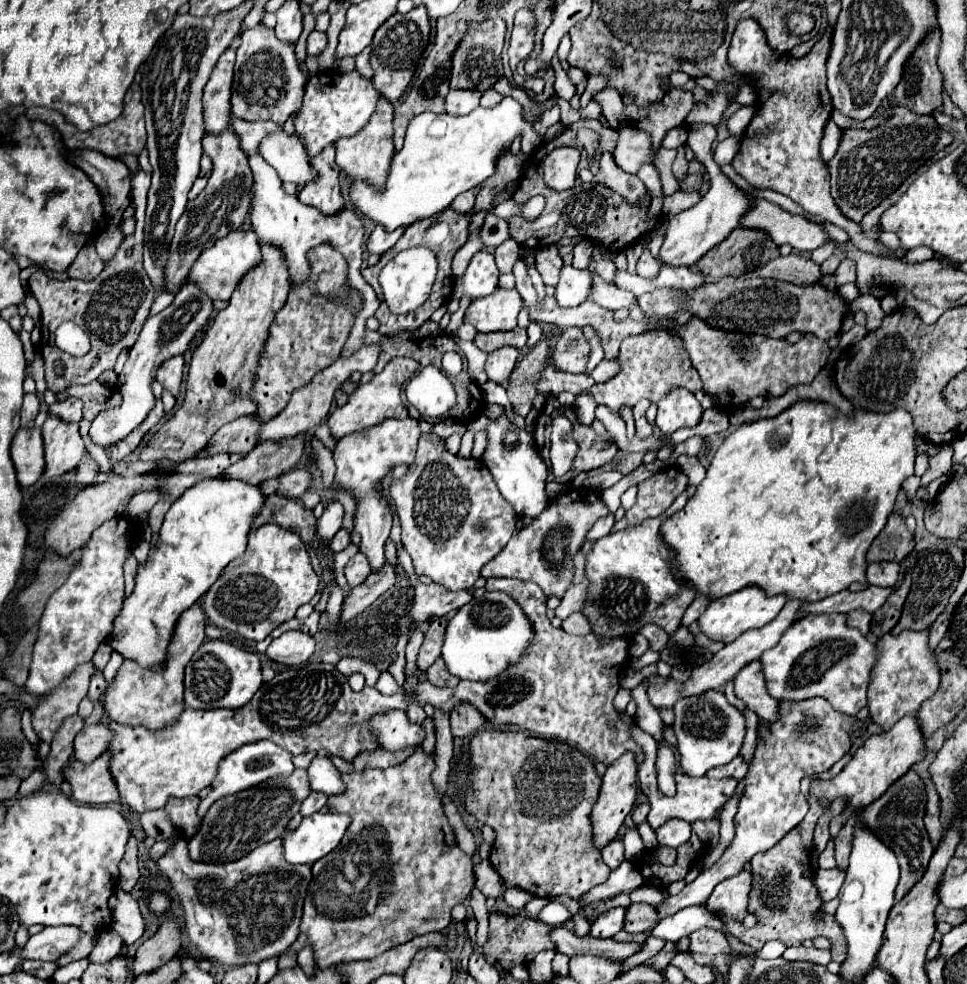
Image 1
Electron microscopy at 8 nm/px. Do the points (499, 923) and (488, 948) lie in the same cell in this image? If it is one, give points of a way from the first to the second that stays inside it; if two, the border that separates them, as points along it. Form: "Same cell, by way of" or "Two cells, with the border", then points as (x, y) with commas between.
Same cell, by way of (498, 937)

